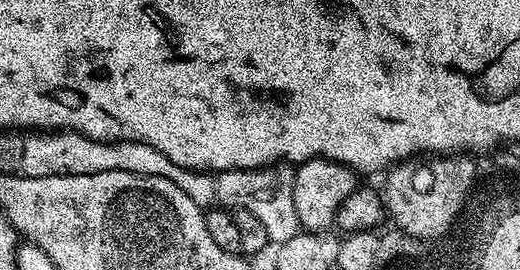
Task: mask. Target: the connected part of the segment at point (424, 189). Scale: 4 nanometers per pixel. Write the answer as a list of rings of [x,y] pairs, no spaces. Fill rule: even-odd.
[[[436,155],[431,159],[409,159],[393,165],[387,170],[382,184],[384,208],[393,221],[392,225],[420,236],[439,232],[459,209],[460,200],[477,166],[477,162],[468,155]]]

